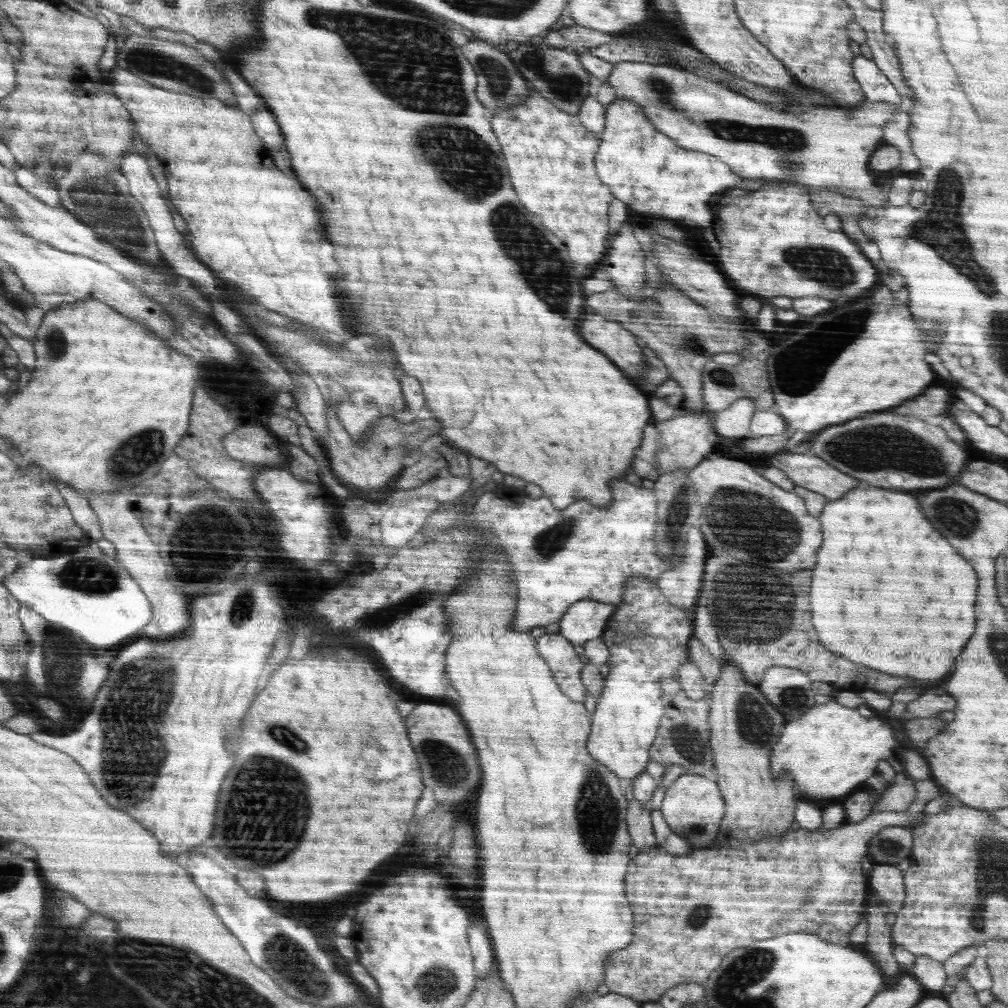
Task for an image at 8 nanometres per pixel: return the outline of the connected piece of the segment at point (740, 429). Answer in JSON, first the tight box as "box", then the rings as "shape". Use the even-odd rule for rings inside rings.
{"box":[710,399,756,438],"shape":[[[752,399],[736,400],[724,411],[710,412],[716,436],[726,438],[746,438],[750,430],[752,415],[756,412]]]}

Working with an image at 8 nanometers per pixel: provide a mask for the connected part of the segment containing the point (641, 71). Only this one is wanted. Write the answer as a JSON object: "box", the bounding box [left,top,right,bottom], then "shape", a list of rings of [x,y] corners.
{"box":[607,61,897,207],"shape":[[[644,61],[614,63],[607,82],[612,86],[616,98],[634,102],[640,110],[644,110],[648,121],[666,136],[672,136],[672,140],[676,140],[682,148],[712,154],[728,164],[732,172],[740,173],[741,177],[788,180],[794,186],[812,190],[846,191],[870,207],[881,207],[888,203],[887,193],[882,191],[881,186],[868,173],[872,154],[875,154],[881,144],[885,144],[884,128],[886,124],[894,122],[897,113],[894,106],[886,102],[864,102],[856,108],[816,106],[800,114],[790,114],[752,100],[751,97],[742,96],[719,82],[708,80],[684,68],[672,64],[653,65]]]}

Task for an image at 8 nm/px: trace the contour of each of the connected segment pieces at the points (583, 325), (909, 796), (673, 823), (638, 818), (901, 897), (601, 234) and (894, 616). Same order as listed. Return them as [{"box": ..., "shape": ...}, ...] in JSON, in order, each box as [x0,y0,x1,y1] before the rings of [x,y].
[{"box":[580,314,648,377],"shape":[[[584,314],[580,320],[580,336],[588,340],[594,348],[600,348],[606,356],[612,356],[624,372],[642,377],[647,370],[648,363],[645,360],[642,348],[636,343],[634,333],[628,332],[619,323],[607,320],[599,314]]]},{"box":[869,778,916,815],"shape":[[[902,778],[890,785],[882,794],[881,800],[869,811],[869,815],[879,813],[905,812],[916,797],[916,788],[912,779]]]},{"box":[659,773,726,848],"shape":[[[696,773],[681,774],[668,788],[659,812],[663,815],[671,832],[688,841],[691,845],[696,844],[698,848],[708,848],[714,844],[717,838],[720,820],[726,815],[726,802],[718,792],[718,785],[703,775]]]},{"box":[626,800,656,850],"shape":[[[636,800],[628,806],[628,816],[626,816],[628,824],[626,826],[628,826],[628,832],[632,836],[635,850],[644,850],[644,848],[652,848],[656,845],[653,825],[651,824],[651,812],[650,805],[640,807]]]},{"box":[870,864,906,917],"shape":[[[876,864],[870,872],[870,884],[875,894],[891,917],[900,910],[906,898],[904,872],[894,865]]]},{"box":[491,88,614,266],"shape":[[[534,88],[532,94],[516,106],[504,112],[506,116],[496,112],[491,128],[500,136],[499,144],[504,144],[504,158],[508,160],[508,172],[512,172],[512,184],[516,184],[516,192],[520,192],[520,204],[536,214],[544,228],[568,244],[572,262],[592,266],[606,250],[608,206],[614,198],[610,188],[598,180],[594,168],[600,142],[577,116],[569,116],[556,108]]]},{"box":[812,488,976,686],"shape":[[[856,488],[856,492],[848,492],[848,496],[844,496],[844,500],[830,502],[819,518],[824,520],[824,552],[820,552],[820,564],[816,564],[816,568],[812,570],[812,572],[816,572],[816,580],[812,580],[812,620],[816,620],[816,632],[820,632],[820,636],[822,636],[820,640],[824,640],[824,646],[830,646],[828,650],[834,650],[834,652],[838,650],[836,654],[844,656],[844,660],[864,664],[864,666],[878,670],[882,674],[888,674],[888,676],[906,676],[906,678],[910,678],[912,684],[918,684],[918,686],[938,684],[944,676],[948,676],[954,670],[954,660],[966,646],[968,638],[974,634],[976,574],[970,568],[970,564],[962,556],[958,556],[956,550],[932,528],[932,524],[920,512],[916,498],[912,498],[908,494],[880,490],[880,488]]]}]

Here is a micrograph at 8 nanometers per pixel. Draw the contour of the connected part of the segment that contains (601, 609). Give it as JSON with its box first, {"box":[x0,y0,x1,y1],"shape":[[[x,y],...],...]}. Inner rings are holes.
{"box":[559,600,616,646],"shape":[[[582,600],[567,608],[566,614],[559,620],[559,633],[571,641],[572,645],[583,646],[603,635],[606,620],[614,610],[616,610],[614,603]]]}

